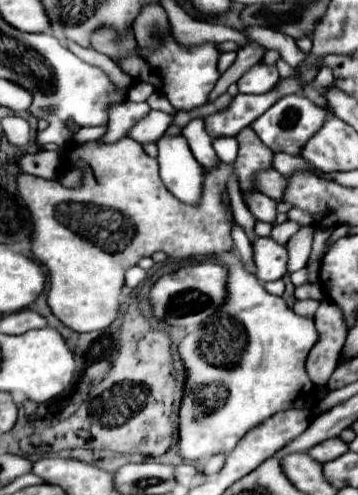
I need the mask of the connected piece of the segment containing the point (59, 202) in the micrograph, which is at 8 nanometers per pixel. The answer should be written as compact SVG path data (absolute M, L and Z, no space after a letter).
M244 127L236 135L240 143L240 151L234 163L218 163L212 171L205 171L202 199L198 205L186 205L178 201L162 183L158 175L158 161L148 157L142 145L130 137L124 137L116 143L84 143L74 145L68 155L72 165L84 171L84 183L80 189L66 189L56 179L42 179L22 173L18 177L18 189L22 199L30 207L34 219L34 235L32 235L32 253L36 259L48 269L50 275L50 293L48 305L52 313L70 329L78 333L106 329L118 315L120 295L124 287L124 275L130 267L134 267L142 257L152 257L156 251L166 251L172 259L190 259L196 255L214 255L234 249L234 241L230 237L230 229L234 227L234 215L230 205L224 203L224 193L227 190L228 179L232 175L238 177L240 193L254 193L256 173L272 169L274 151L268 149L258 135Z

